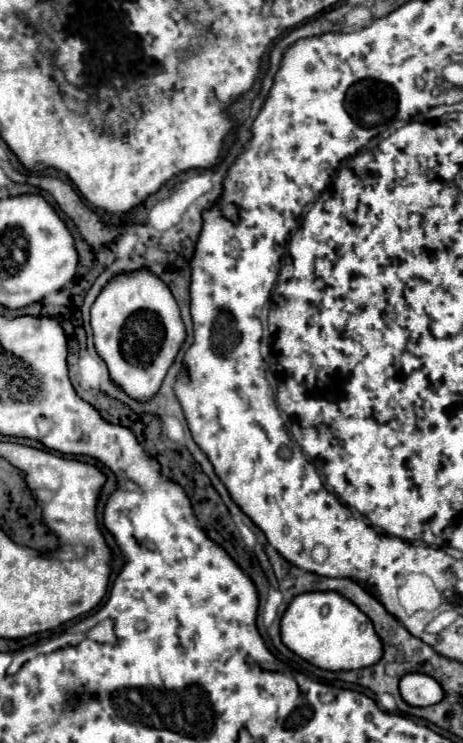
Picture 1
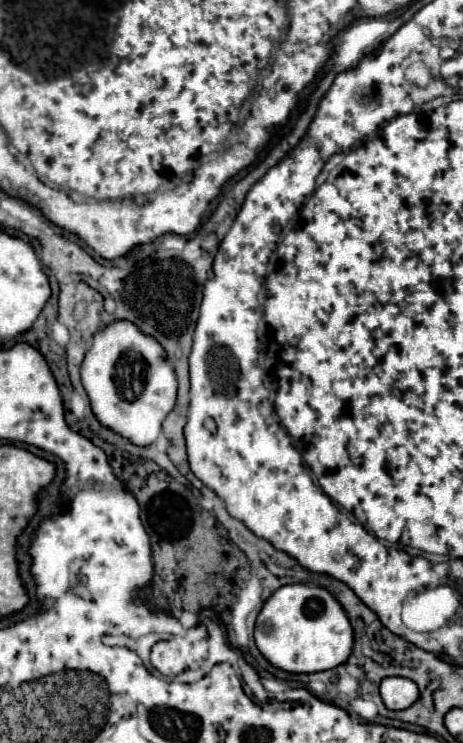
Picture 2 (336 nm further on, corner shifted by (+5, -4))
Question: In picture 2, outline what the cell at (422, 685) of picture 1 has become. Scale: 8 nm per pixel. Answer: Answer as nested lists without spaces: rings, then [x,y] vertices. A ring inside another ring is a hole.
[[[400,676],[384,678],[380,684],[380,694],[382,694],[386,708],[390,708],[390,710],[404,710],[418,700],[416,684],[412,684],[412,680],[408,680],[408,678],[400,678]]]

